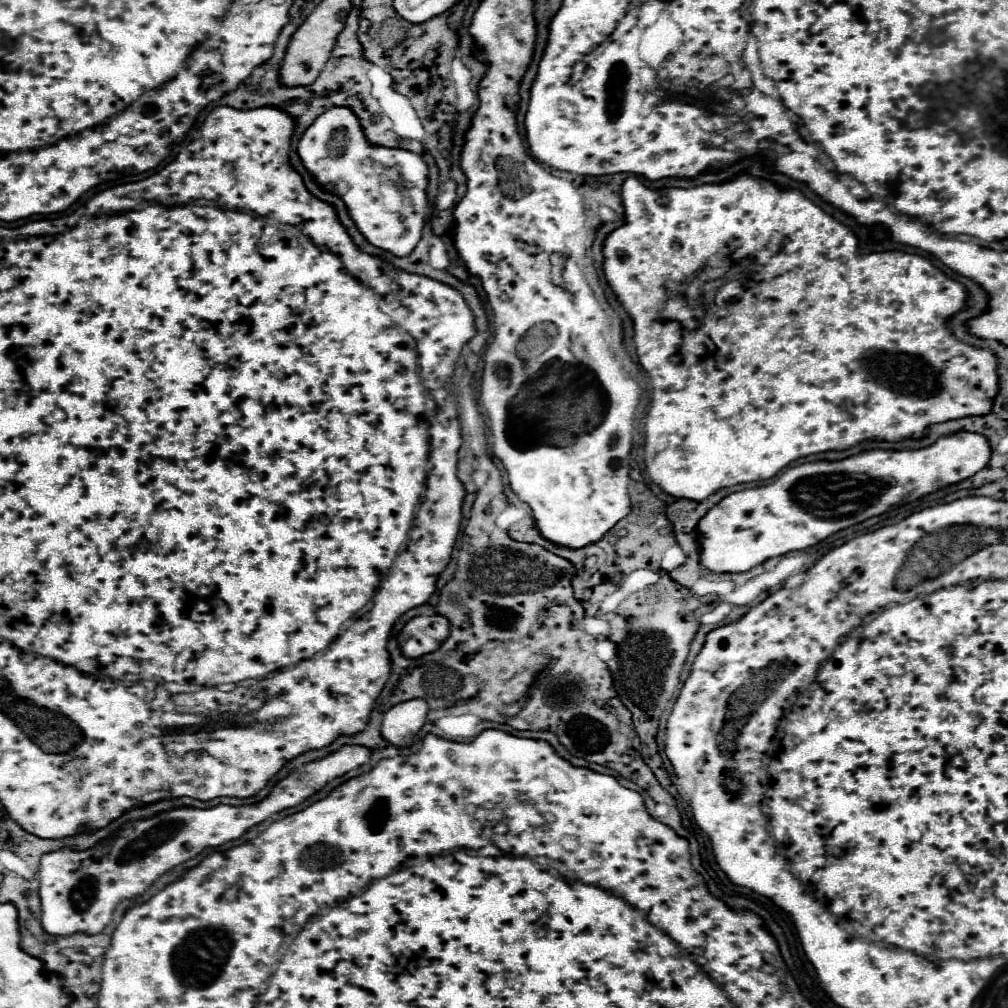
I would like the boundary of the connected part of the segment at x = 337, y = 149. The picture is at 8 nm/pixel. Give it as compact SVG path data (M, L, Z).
M330 108L322 116L318 116L316 122L302 134L298 142L298 156L320 188L338 194L344 200L350 218L372 246L392 252L394 256L408 256L414 250L414 246L422 238L426 216L424 188L428 184L428 166L420 154L400 148L382 148L372 144L368 146L368 140L354 112L350 108Z

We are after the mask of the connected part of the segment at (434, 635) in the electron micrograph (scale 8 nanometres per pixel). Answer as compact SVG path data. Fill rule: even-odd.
M440 614L412 618L398 636L402 656L420 658L428 652L434 652L448 638L448 628L448 620Z

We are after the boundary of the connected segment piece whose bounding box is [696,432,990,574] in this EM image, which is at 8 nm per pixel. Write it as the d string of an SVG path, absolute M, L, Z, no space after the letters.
M962 432L938 438L932 446L920 448L920 450L868 450L860 452L856 456L838 460L838 462L806 462L800 466L792 466L784 470L774 482L764 486L754 486L728 494L722 498L696 526L698 538L698 564L700 568L708 572L748 572L754 566L766 562L768 558L782 556L790 550L804 550L808 546L818 544L826 536L844 530L852 524L864 522L872 516L884 514L896 506L902 506L910 500L922 498L938 488L962 482L970 476L974 476L978 470L982 470L990 460L990 446L988 440L982 434Z

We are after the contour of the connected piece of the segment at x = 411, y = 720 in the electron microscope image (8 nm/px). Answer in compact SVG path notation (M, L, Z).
M420 698L406 700L396 704L384 714L382 720L382 736L396 748L410 746L416 738L420 728L426 724L428 704Z

